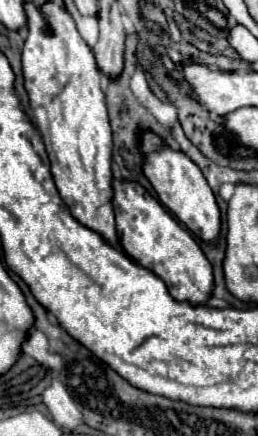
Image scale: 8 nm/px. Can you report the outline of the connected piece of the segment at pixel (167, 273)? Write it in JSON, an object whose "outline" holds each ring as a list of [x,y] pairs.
{"outline":[[[113,181],[113,207],[117,219],[117,237],[123,251],[143,267],[149,267],[163,279],[175,301],[187,301],[191,305],[207,305],[213,291],[213,269],[201,247],[195,243],[189,231],[185,231],[171,213],[153,199],[139,183]]]}

